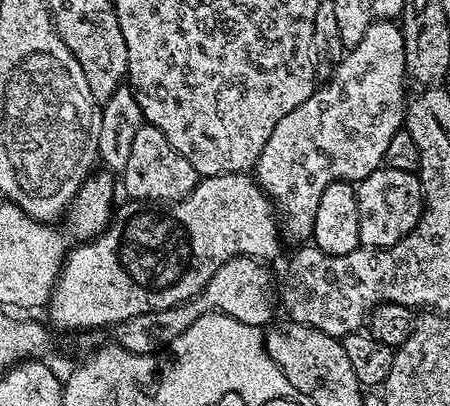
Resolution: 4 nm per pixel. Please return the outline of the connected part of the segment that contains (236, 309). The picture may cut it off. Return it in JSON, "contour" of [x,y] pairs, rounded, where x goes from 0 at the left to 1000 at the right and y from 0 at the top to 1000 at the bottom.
{"contour":[[[524,631],[496,645],[496,655],[487,655],[487,665],[469,675],[469,695],[460,695],[460,704],[440,729],[427,729],[422,739],[391,749],[384,759],[344,764],[336,773],[309,773],[300,783],[282,783],[271,798],[249,800],[249,835],[269,857],[291,862],[300,872],[340,872],[373,857],[380,842],[389,842],[389,833],[398,833],[398,823],[407,823],[407,813],[416,813],[416,803],[424,803],[424,793],[451,783],[451,773],[462,768],[493,768],[531,793],[549,793],[549,803],[567,803],[573,810],[604,800],[611,788],[607,776],[620,768],[620,709],[611,697],[611,680],[607,690],[607,670],[598,658],[596,648],[573,640],[567,631]]]}

